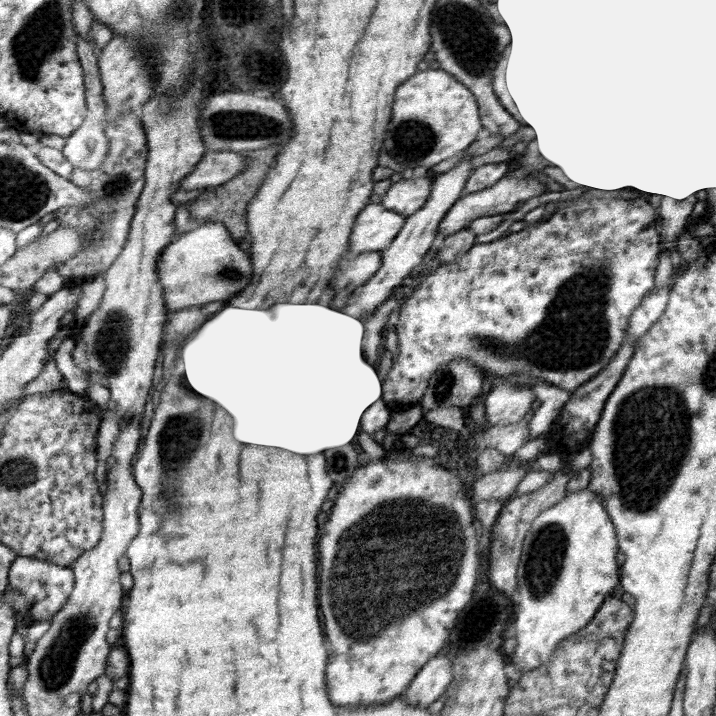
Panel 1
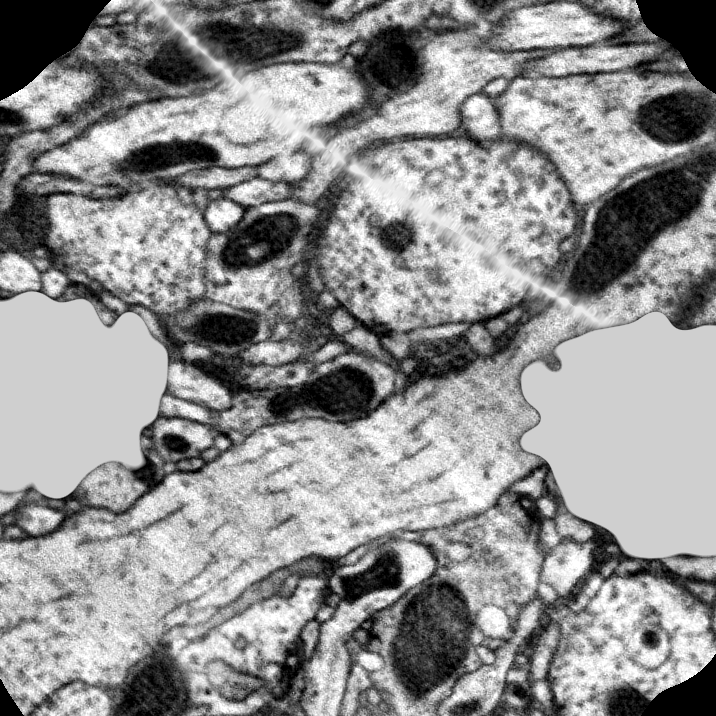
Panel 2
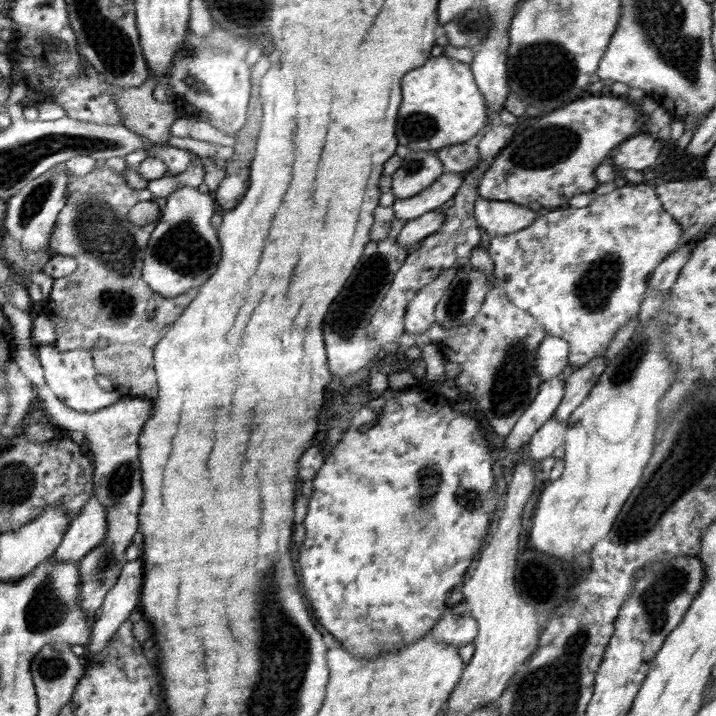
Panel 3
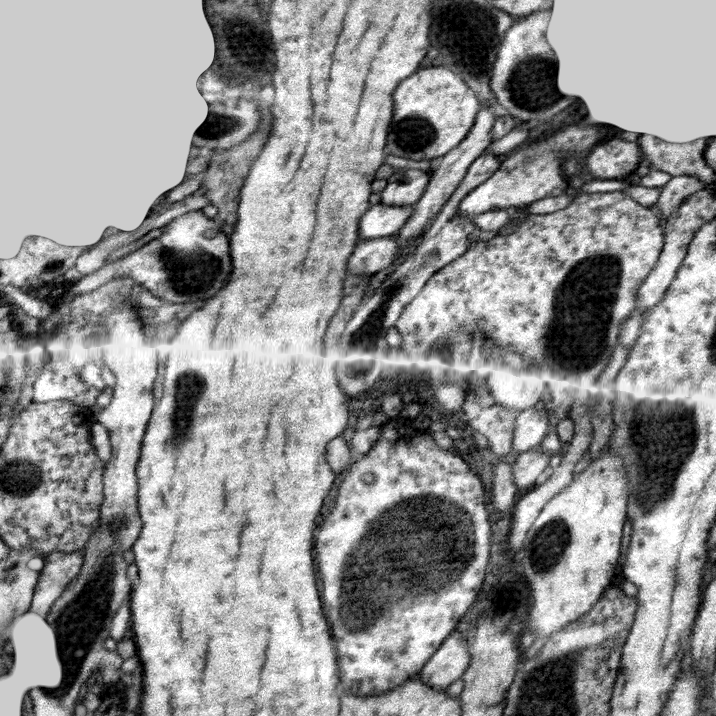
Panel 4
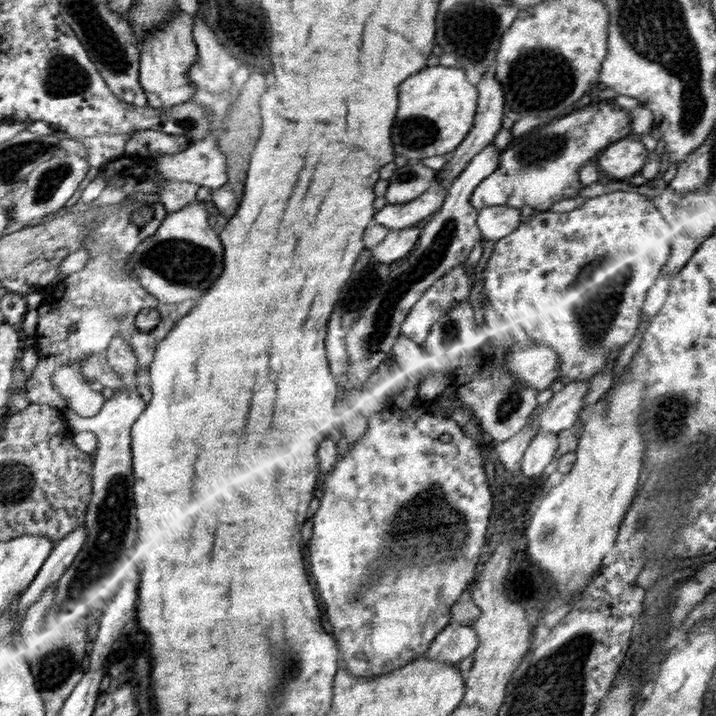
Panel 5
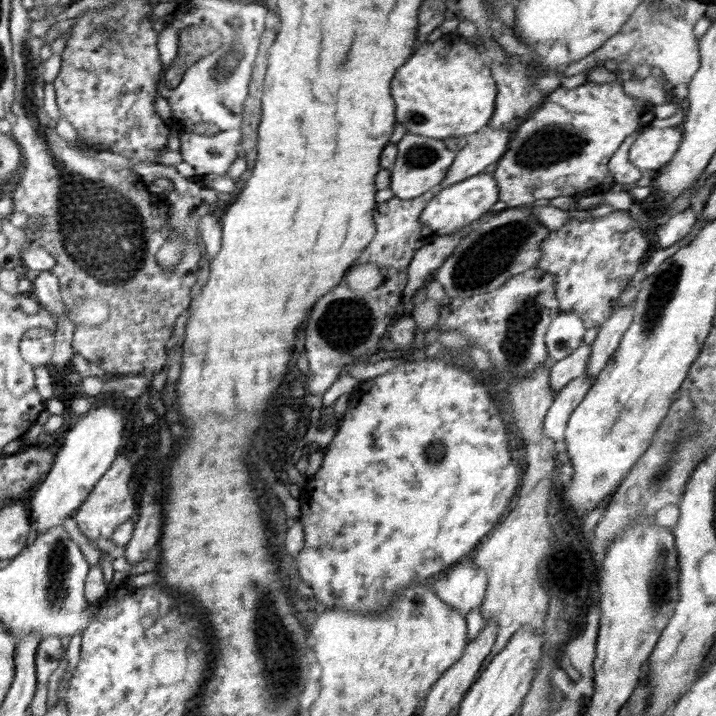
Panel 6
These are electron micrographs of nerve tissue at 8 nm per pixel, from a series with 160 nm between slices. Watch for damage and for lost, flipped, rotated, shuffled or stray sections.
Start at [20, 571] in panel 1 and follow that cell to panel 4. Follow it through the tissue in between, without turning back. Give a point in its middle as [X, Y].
[60, 568]

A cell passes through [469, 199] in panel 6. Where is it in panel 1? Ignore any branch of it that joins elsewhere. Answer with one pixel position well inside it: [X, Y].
[353, 274]

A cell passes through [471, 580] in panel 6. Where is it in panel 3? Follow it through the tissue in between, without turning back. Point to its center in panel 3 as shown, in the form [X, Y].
[451, 630]

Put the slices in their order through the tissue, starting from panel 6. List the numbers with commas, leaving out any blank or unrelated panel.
6, 2, 3, 5, 4, 1

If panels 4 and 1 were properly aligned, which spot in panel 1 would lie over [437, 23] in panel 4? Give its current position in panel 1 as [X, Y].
[442, 23]

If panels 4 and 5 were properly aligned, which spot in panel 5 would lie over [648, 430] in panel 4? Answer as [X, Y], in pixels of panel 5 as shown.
[647, 428]

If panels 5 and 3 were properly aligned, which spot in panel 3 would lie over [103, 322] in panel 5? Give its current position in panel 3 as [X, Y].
[107, 320]

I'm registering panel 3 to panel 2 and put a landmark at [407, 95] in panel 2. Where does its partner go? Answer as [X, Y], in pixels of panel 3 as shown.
[522, 567]

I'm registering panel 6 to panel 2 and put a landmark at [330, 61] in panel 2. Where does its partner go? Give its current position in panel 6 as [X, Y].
[598, 530]

